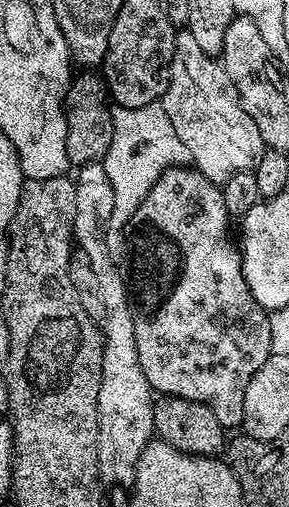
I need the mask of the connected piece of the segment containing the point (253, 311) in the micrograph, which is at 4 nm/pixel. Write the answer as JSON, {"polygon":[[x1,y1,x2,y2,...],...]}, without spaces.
{"polygon":[[191,166,166,168,127,223,125,244,129,256,131,252,131,269,126,269,125,283,133,314,133,335,137,337,137,358,151,389,165,396,201,402,217,414,223,429,235,430,243,422,249,378,265,366,273,353,271,317,245,282,243,258,236,241,234,244,227,237,227,223,220,185]]}

